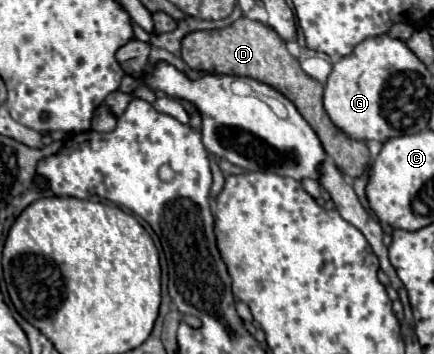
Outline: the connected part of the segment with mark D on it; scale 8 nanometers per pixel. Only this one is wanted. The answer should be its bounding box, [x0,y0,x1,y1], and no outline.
[182,17,370,179]

